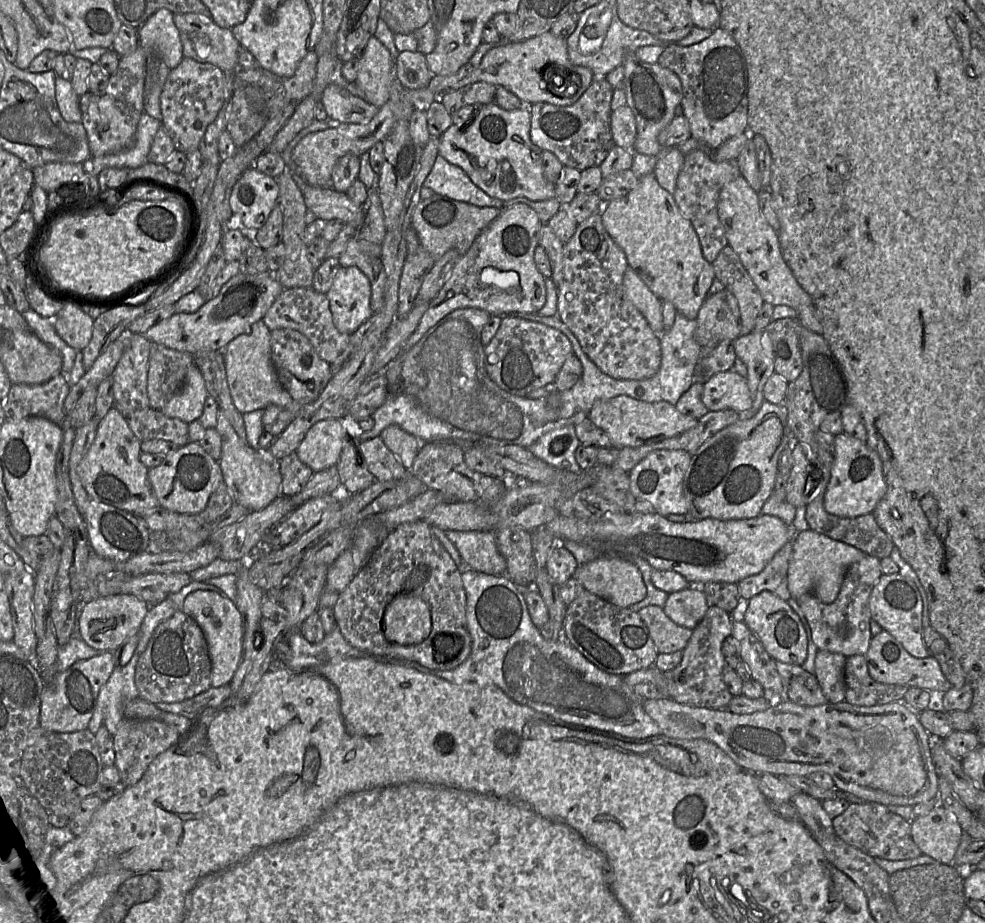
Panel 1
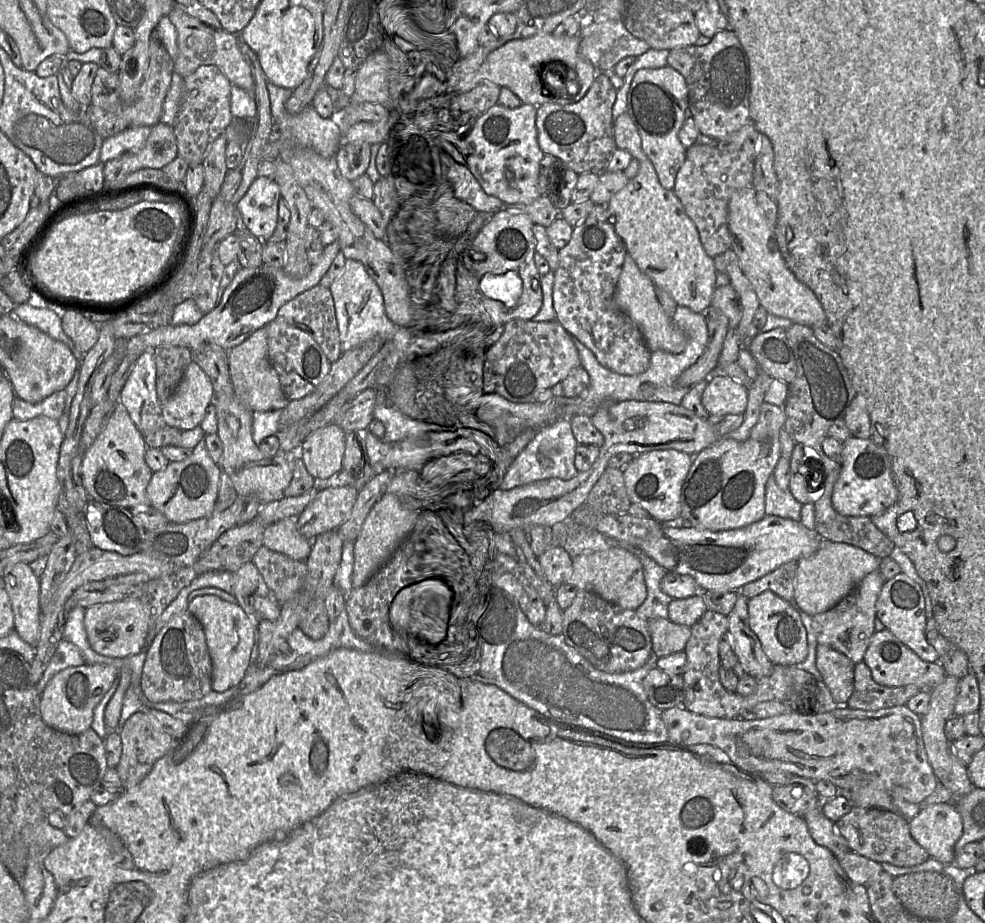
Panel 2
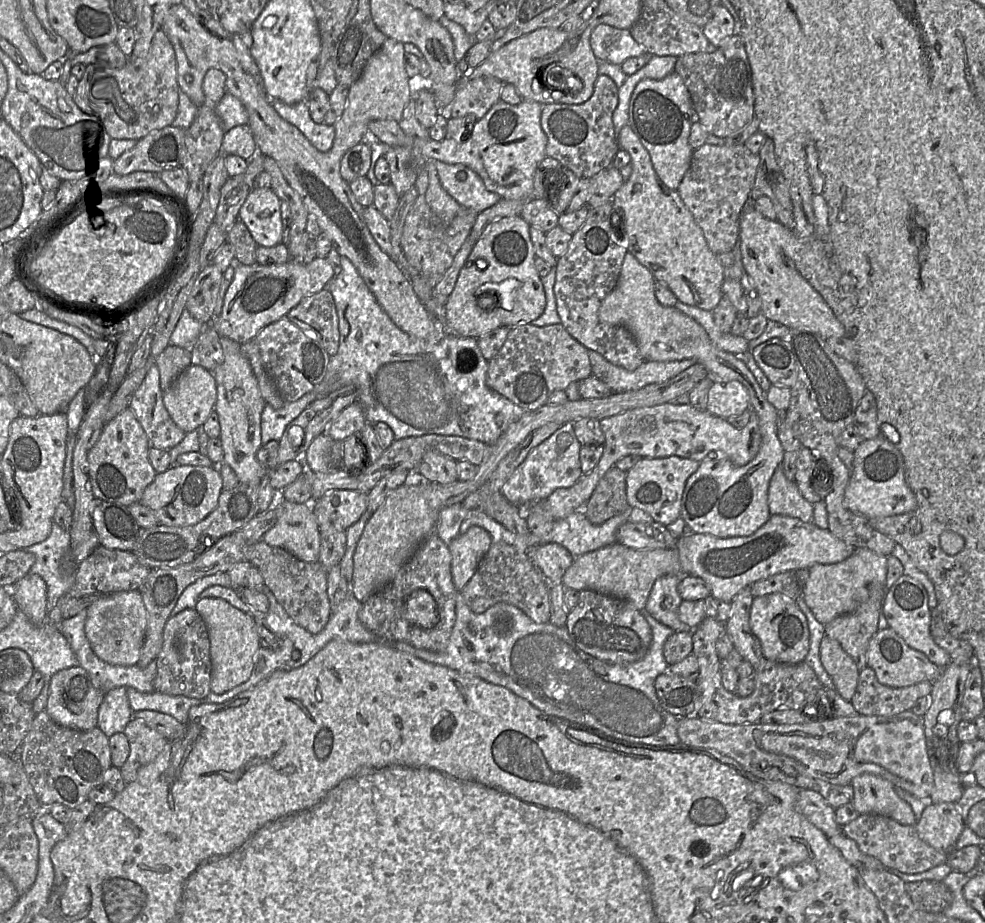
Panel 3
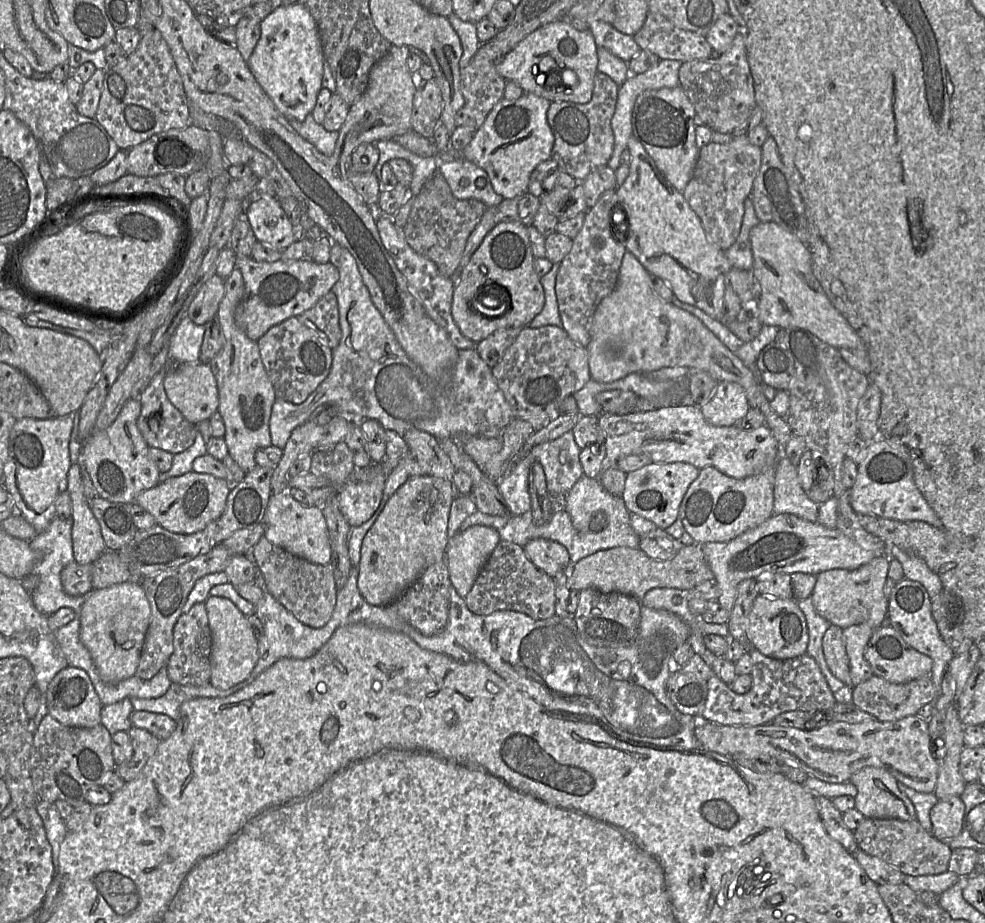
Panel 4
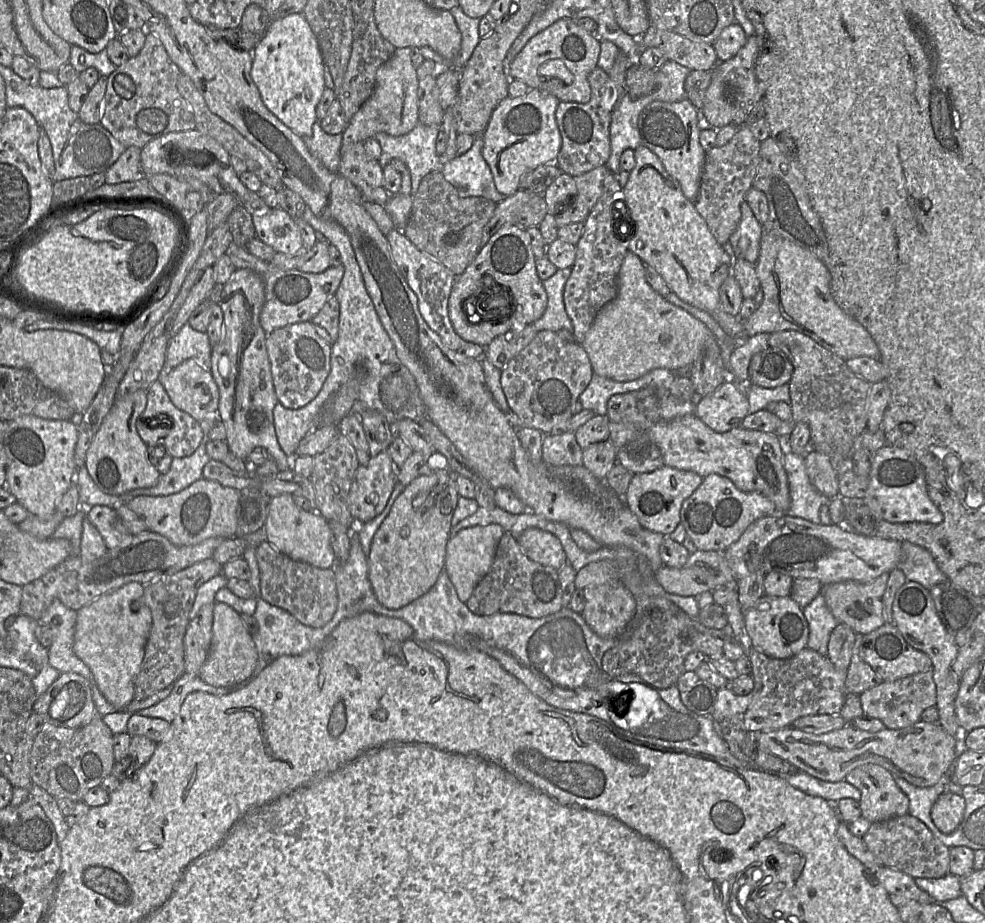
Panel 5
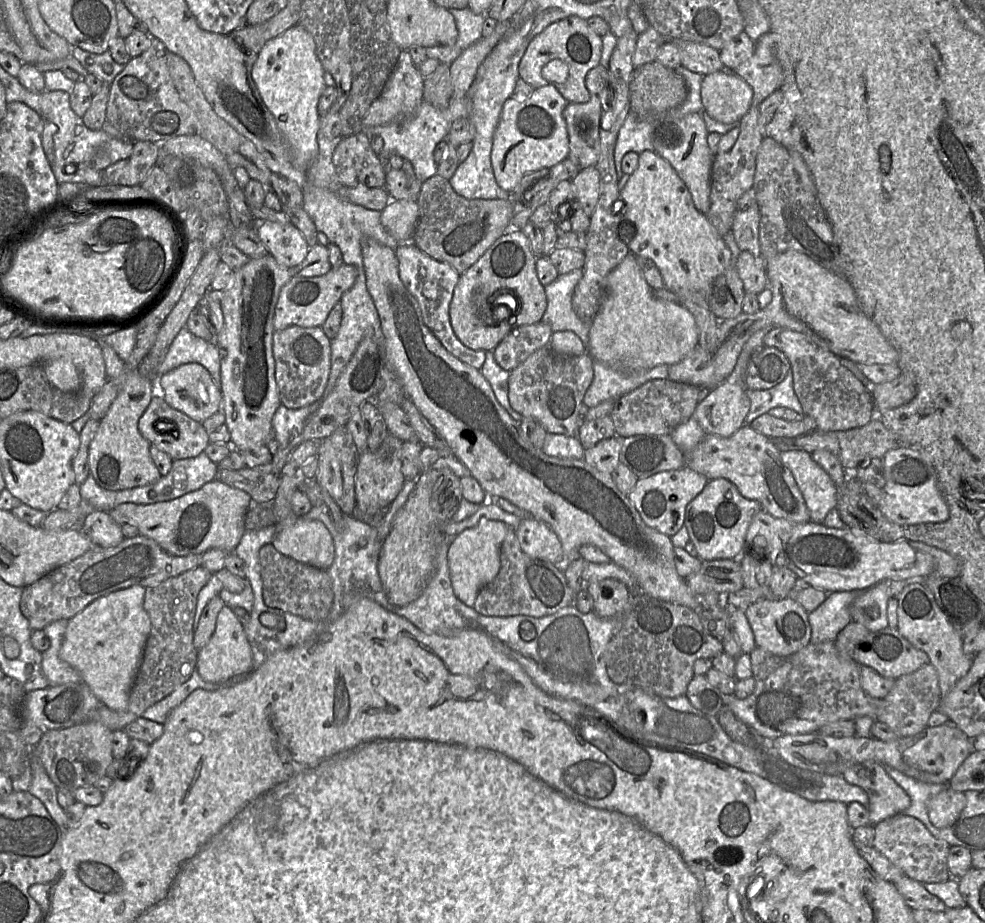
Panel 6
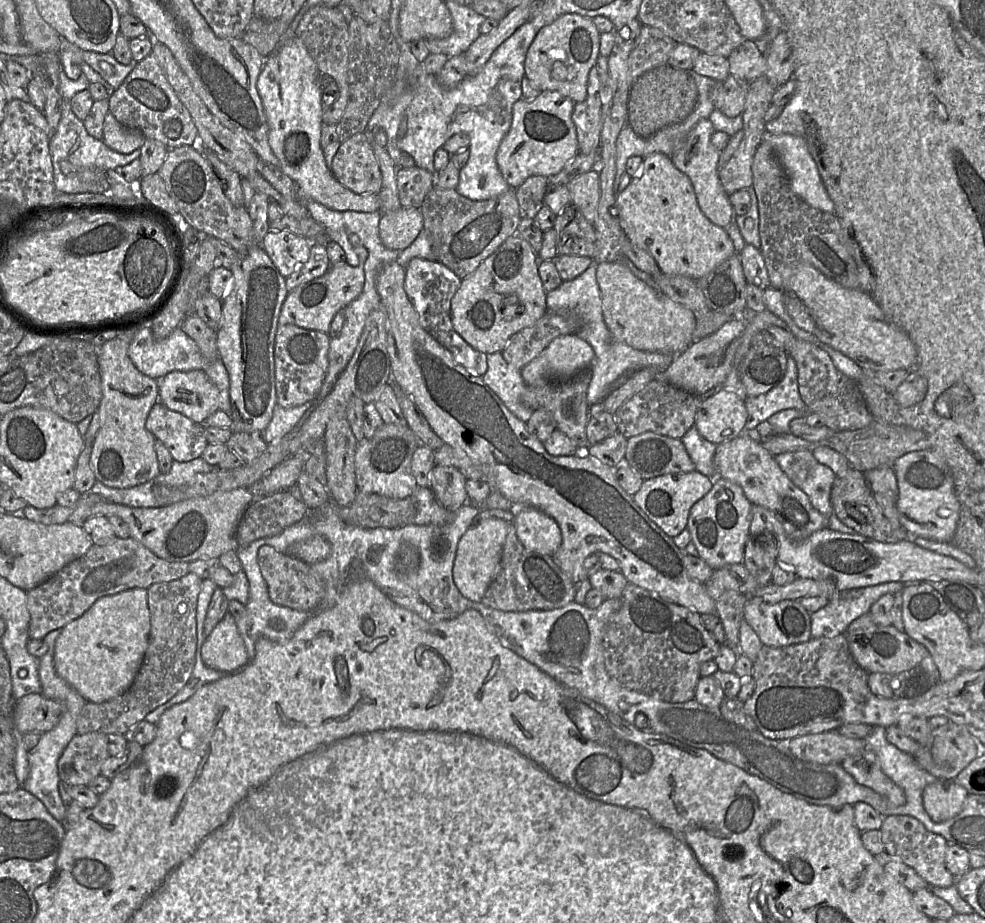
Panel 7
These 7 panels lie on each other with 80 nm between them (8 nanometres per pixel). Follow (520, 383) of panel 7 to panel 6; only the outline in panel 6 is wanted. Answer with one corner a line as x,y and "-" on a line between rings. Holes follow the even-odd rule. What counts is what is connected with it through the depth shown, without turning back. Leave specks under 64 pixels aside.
492,351
485,352
485,361
480,371
490,384
499,404
514,420
520,422
523,417
511,407
508,398
508,380
510,371
502,369
497,364

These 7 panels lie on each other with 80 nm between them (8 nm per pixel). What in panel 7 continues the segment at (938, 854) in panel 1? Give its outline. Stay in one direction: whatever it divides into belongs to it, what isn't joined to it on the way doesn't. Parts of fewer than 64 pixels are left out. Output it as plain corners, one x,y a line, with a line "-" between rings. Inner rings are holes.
935,779
923,791
923,806
932,821
941,823
962,811
968,795
954,780

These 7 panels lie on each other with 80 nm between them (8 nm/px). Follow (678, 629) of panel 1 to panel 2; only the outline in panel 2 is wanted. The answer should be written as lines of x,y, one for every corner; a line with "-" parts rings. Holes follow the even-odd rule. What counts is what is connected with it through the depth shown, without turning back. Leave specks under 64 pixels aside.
668,618
649,619
648,626
653,653
658,658
684,651
691,636
691,628
674,624

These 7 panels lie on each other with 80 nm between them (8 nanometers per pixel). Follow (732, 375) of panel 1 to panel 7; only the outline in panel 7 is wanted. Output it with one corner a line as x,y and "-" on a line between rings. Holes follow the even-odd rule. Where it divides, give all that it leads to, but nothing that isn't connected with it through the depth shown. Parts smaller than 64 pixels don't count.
722,387
714,395
701,398
695,427
705,439
719,445
744,433
746,421
745,401
733,391

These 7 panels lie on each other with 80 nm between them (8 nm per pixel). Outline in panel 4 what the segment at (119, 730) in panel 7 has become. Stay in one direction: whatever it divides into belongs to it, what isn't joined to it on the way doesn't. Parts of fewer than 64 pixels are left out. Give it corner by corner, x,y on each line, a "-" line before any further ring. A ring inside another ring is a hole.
220,543
206,554
199,555
176,568
157,572
141,580
143,591
150,605
151,616
135,673
137,677
149,680
166,667
174,650
173,629
175,623
183,614
183,607
195,583
206,575
224,572
232,557
232,553
223,543

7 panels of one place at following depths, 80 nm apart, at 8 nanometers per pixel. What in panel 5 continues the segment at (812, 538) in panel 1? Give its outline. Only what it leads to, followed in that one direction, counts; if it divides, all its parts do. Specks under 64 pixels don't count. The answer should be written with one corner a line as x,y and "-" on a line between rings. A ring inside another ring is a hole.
884,573
868,583
845,581
822,586
826,605
840,624
852,628
857,635
867,635
885,625
883,596
888,583
889,573

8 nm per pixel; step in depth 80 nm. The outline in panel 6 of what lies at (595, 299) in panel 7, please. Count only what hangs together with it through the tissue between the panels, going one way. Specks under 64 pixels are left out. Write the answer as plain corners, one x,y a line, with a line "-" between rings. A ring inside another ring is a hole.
582,269
559,275
545,286
547,307
541,322
548,324
553,333
571,331
580,336
584,322
578,318
572,307
574,290
582,277

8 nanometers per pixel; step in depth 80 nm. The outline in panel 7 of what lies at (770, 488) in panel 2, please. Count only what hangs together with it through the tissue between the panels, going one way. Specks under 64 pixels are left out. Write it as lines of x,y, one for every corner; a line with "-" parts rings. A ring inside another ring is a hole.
800,449
774,456
789,479
807,494
812,506
828,517
833,513
830,501
836,474
816,460
813,451

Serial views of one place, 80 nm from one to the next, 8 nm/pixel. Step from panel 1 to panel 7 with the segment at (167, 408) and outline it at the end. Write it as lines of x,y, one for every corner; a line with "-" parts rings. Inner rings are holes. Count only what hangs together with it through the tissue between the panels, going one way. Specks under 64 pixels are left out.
201,370
172,371
159,381
159,401
201,424
218,408
218,390

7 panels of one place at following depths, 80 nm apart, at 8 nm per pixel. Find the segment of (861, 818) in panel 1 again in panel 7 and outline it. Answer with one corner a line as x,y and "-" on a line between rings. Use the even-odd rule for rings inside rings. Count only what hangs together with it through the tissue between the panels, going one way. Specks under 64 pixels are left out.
907,815
884,817
880,832
885,852
911,867
930,887
947,888
956,884
957,878
946,868
948,842
941,835
928,831
919,820

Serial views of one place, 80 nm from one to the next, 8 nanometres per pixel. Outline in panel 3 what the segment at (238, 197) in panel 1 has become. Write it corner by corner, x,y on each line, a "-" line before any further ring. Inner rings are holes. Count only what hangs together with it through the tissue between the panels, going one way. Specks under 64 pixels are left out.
271,188
251,189
238,218
246,225
258,246
282,243
280,199

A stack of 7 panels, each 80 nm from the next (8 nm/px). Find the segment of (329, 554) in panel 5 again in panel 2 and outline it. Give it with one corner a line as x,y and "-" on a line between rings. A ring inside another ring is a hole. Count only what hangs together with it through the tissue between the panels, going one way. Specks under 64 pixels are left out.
291,516
265,528
263,546
294,560
305,561
311,553
312,540
300,534
297,516

